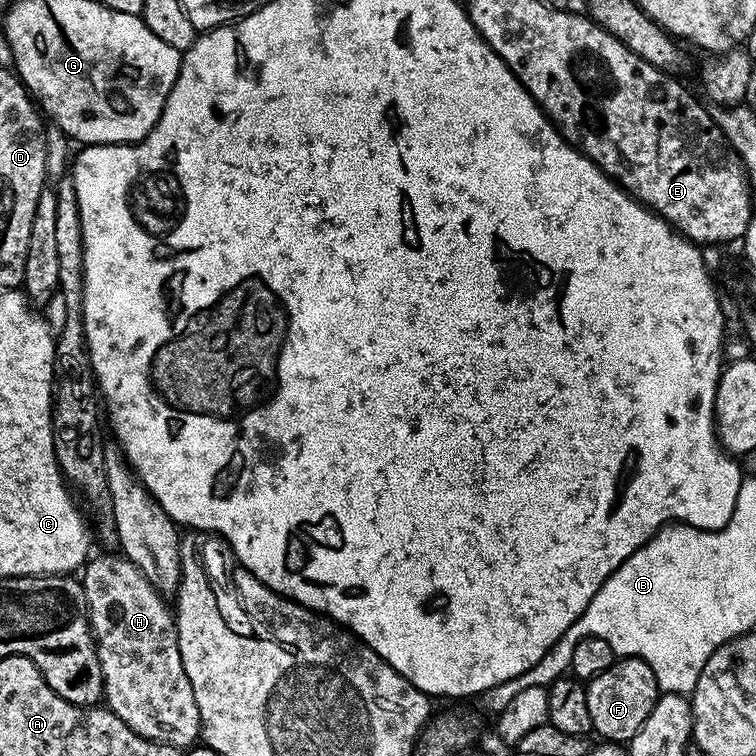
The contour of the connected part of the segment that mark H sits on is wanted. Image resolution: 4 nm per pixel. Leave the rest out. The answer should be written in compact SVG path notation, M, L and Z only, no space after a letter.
M96 556L83 565L82 583L88 607L88 626L96 639L98 662L104 675L103 703L109 712L114 713L134 734L147 740L157 740L159 744L169 744L181 750L187 750L201 739L200 711L198 702L194 702L194 690L186 670L182 666L182 654L178 650L176 617L165 597L138 570L127 556Z

